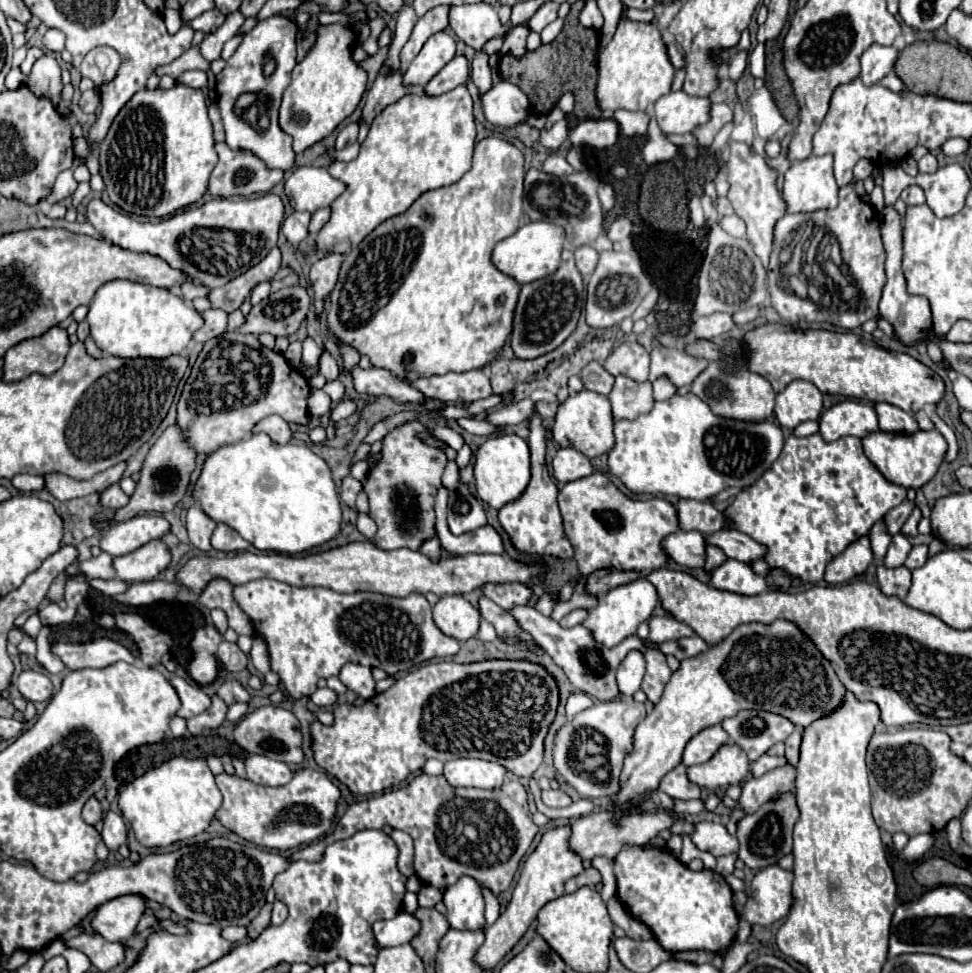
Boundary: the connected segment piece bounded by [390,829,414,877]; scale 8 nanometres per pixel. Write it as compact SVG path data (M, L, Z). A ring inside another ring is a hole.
M396 829L392 831L390 837L392 837L394 843L398 845L398 849L402 851L402 873L404 873L406 877L414 875L414 867L412 867L412 861L414 861L414 841L412 841L412 837L410 837L408 833L396 831Z

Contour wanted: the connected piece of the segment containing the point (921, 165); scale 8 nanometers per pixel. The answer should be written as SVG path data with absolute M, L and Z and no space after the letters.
M926 153L920 161L918 161L918 169L920 173L934 173L938 169L938 159L932 153Z

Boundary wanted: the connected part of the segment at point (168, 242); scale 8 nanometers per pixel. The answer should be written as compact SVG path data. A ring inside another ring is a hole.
M266 193L266 195L260 195L256 199L220 199L218 197L218 199L212 199L212 201L196 207L196 209L186 209L186 211L172 215L170 219L162 219L160 223L138 223L138 221L130 219L128 215L114 211L102 199L92 199L86 205L86 219L96 227L96 231L102 233L104 239L112 241L114 245L120 245L122 249L136 251L136 253L158 255L170 267L188 273L194 281L202 281L210 289L216 289L216 287L226 285L228 281L232 281L242 271L250 269L252 265L260 263L268 255L268 251L272 247L276 247L278 233L280 233L280 227L284 221L284 203L274 193ZM200 227L208 229L208 233L202 237L200 237Z

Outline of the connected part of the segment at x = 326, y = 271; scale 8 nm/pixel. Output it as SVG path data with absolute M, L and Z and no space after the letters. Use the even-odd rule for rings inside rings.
M328 253L322 259L318 259L312 269L310 269L310 283L314 291L314 313L320 317L324 311L326 297L332 293L336 281L338 281L338 271L342 265L344 255L340 253Z

